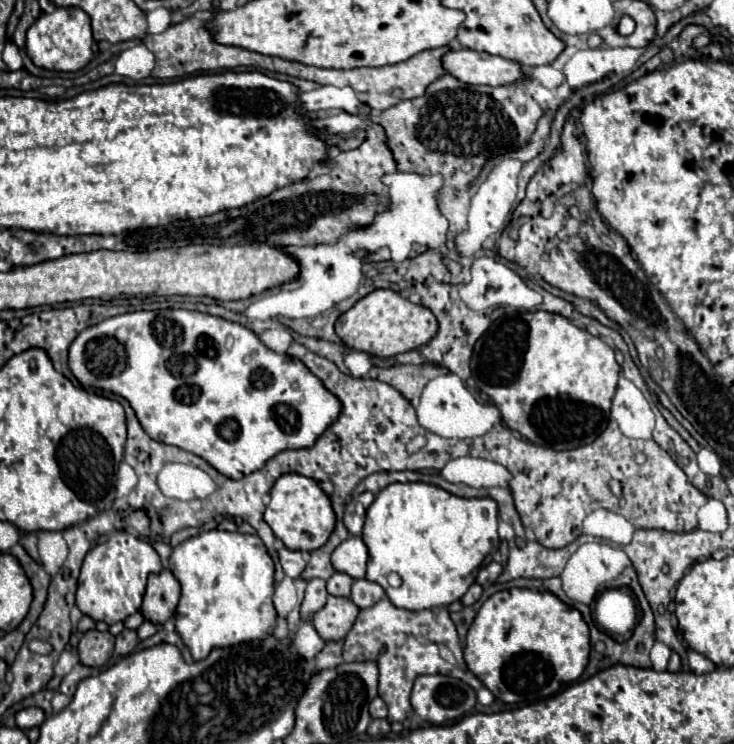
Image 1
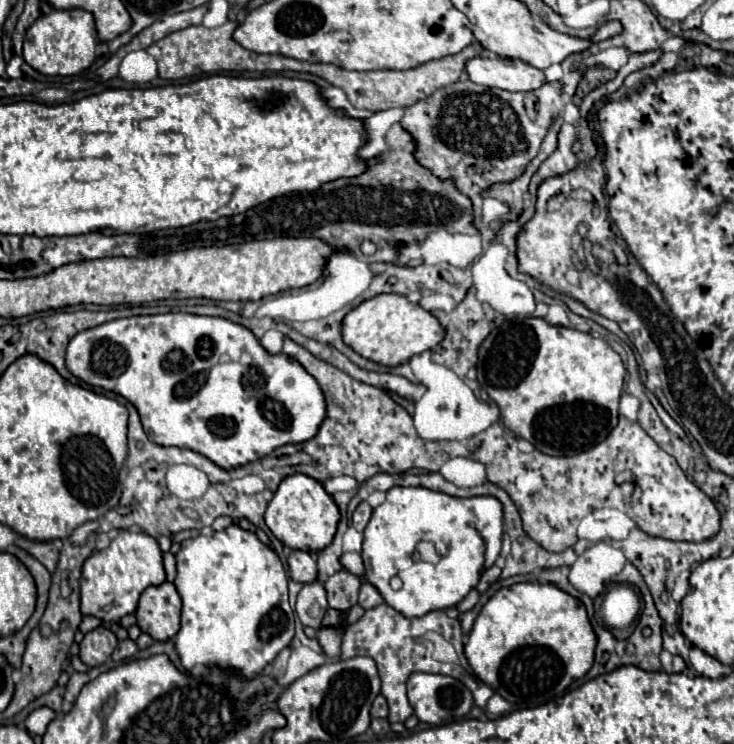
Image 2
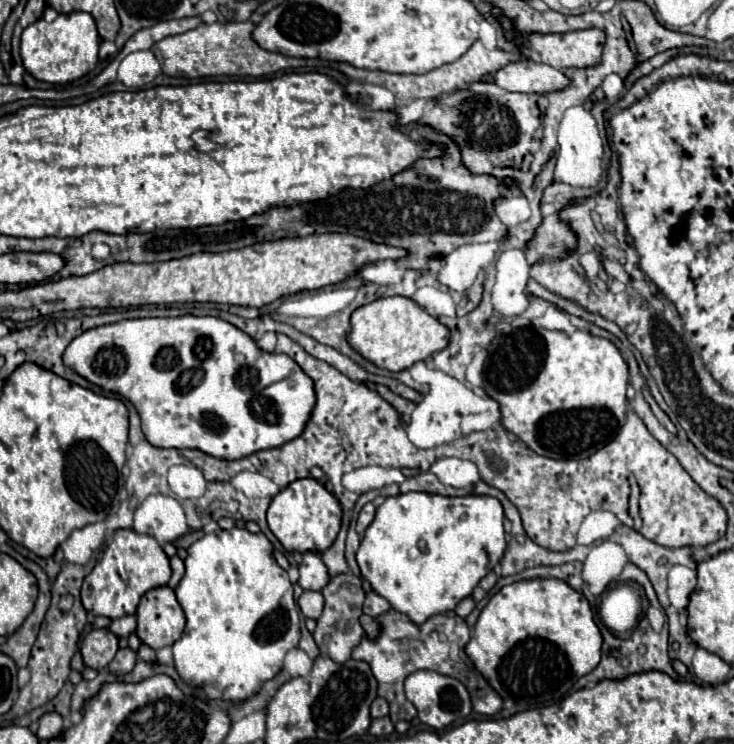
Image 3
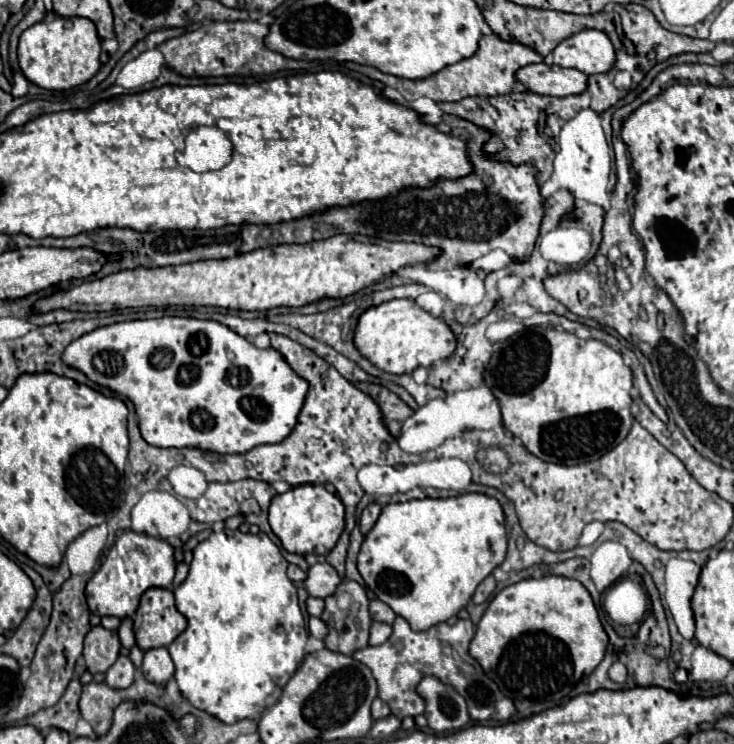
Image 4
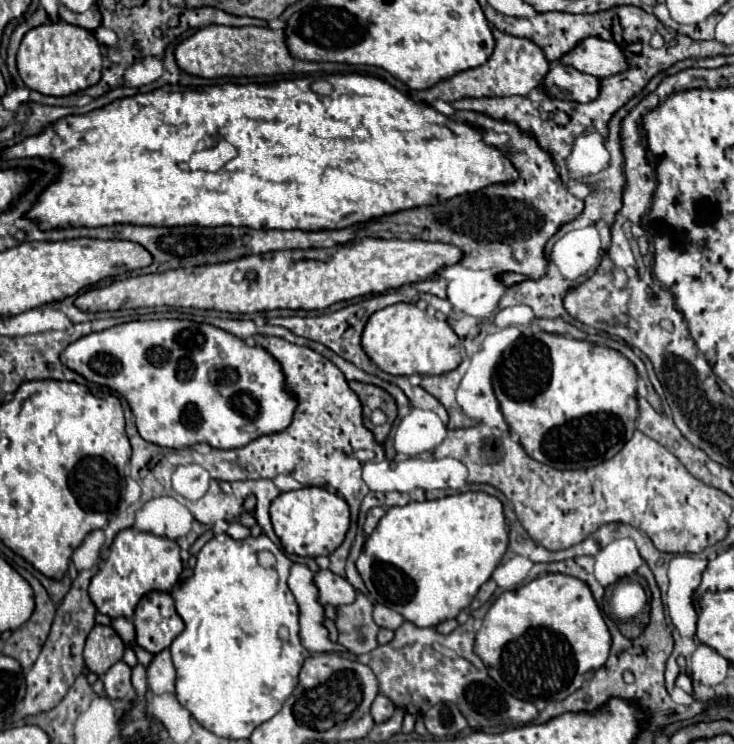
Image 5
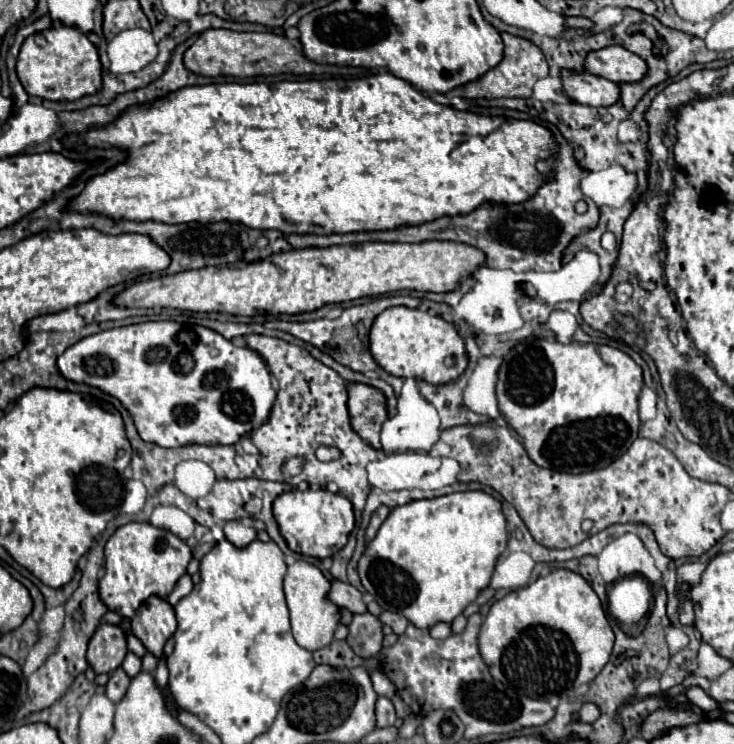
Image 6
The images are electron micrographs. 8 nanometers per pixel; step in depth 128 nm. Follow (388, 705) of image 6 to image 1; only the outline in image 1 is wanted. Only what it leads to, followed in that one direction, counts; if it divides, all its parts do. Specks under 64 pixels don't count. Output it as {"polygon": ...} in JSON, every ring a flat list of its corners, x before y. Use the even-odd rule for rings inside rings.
{"polygon":[[380,696,374,698,374,700,370,702,370,716,372,716,372,718,386,718,386,714,388,714,388,708,386,708,384,700,382,700]]}

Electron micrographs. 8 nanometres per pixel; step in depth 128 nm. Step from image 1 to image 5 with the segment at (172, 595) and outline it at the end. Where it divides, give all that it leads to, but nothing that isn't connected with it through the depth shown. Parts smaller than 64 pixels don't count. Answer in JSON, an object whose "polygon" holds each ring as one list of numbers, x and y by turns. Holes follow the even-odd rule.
{"polygon":[[150,592,136,606,132,618,136,628,136,644,158,654,172,644,172,640,184,630,184,622,176,614,174,600,168,592]]}

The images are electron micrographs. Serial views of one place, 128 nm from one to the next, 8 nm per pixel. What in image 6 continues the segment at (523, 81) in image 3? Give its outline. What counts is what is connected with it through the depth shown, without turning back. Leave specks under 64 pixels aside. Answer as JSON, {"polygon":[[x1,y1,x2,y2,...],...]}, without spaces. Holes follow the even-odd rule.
{"polygon":[[564,70,562,82,564,82,566,96,578,104,600,108,600,106,612,106,620,100,620,86,616,82,604,80,590,72,574,74]]}

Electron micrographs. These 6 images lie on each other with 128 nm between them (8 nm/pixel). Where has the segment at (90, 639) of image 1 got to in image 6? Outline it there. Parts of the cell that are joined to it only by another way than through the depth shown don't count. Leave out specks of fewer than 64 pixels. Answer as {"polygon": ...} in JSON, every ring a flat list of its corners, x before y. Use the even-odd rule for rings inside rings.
{"polygon":[[102,622,88,644,88,664,96,674,110,674,122,664,126,652,126,632,120,626]]}

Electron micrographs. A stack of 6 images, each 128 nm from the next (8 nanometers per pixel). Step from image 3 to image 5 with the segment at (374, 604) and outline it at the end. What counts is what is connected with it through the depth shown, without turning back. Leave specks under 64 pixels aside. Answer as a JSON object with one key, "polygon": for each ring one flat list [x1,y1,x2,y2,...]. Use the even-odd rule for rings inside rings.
{"polygon":[[376,604,376,606,374,606,374,622,376,622,380,628,396,630,396,628,400,628,400,624,404,622,404,618,402,618,398,612,394,612,392,608,382,606,382,604]]}

